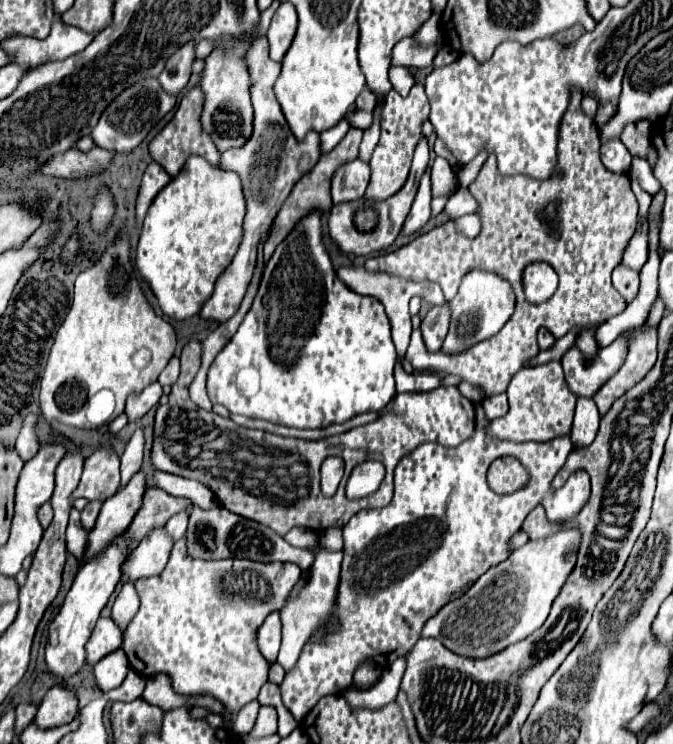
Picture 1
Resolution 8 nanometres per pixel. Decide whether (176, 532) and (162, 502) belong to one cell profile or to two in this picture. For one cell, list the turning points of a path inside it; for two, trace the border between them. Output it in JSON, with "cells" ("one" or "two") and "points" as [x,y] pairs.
{"cells":"two","points":[[165,527],[165,524],[169,521],[169,518],[172,518],[175,514],[178,514],[179,512],[181,512],[181,510],[190,509]]}

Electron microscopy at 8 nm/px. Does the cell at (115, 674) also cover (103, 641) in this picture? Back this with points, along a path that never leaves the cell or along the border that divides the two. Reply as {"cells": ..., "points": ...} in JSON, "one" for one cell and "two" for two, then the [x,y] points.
{"cells":"two","points":[[94,666],[95,664],[98,664],[102,659],[106,659],[108,655],[111,655],[113,652],[122,649]]}

